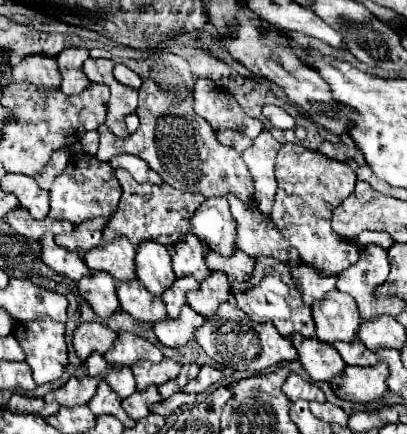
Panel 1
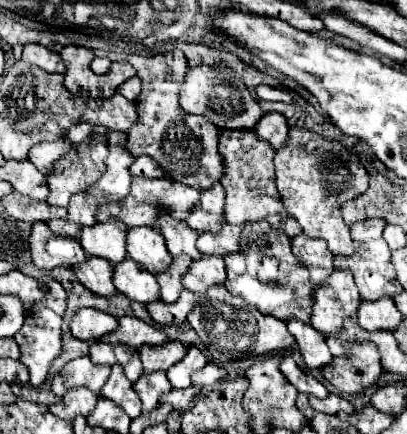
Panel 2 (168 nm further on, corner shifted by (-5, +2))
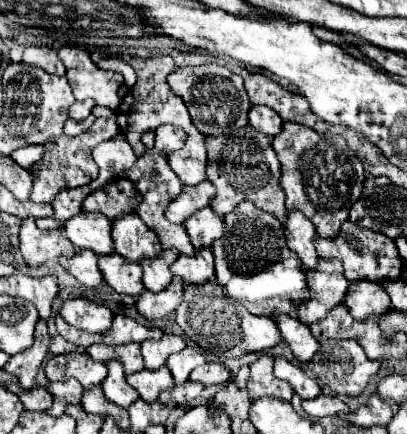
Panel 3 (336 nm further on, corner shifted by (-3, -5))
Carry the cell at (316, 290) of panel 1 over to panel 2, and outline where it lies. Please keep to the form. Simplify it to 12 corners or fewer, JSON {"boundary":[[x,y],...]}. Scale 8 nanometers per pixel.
{"boundary":[[303,232],[291,238],[293,254],[321,284],[333,272],[325,240]]}

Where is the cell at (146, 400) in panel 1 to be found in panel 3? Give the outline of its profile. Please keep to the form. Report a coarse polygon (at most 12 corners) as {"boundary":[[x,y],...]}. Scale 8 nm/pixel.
{"boundary":[[167,367],[139,371],[127,377],[147,403],[157,401],[163,389],[173,389]]}

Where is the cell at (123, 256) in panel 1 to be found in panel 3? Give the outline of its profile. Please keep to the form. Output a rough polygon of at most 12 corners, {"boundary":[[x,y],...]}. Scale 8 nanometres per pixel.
{"boundary":[[75,215],[65,233],[77,249],[113,253],[105,215]]}

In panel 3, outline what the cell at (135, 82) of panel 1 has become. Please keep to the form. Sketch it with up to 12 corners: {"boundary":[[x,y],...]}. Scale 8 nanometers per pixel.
{"boundary":[[65,47],[77,101],[117,111],[123,75],[99,69],[85,49]]}

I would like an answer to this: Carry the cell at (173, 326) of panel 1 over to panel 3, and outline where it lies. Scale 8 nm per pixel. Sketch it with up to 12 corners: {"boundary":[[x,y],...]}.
{"boundary":[[179,279],[161,293],[139,295],[137,311],[145,319],[175,315],[183,301]]}

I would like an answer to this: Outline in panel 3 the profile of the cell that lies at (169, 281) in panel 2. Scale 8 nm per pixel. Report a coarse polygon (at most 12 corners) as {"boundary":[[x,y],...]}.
{"boundary":[[177,251],[145,259],[143,283],[159,293],[171,283],[171,263]]}

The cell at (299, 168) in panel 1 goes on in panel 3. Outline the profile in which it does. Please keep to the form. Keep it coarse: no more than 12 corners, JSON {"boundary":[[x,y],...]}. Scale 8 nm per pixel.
{"boundary":[[283,123],[285,207],[337,239],[363,193],[341,135]]}

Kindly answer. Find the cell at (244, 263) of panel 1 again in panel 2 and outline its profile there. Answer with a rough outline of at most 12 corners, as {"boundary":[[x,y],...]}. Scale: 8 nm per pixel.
{"boundary":[[237,228],[199,234],[197,248],[207,256],[227,256],[241,248]]}

